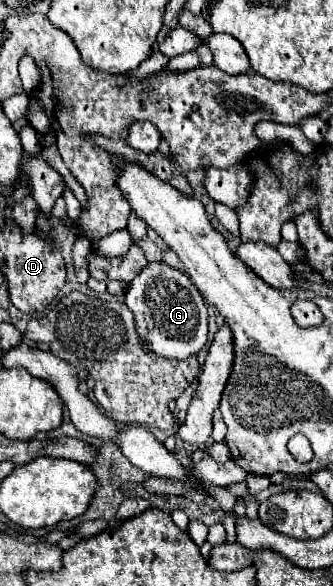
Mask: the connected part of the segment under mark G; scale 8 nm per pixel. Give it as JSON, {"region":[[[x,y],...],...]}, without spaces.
{"region":[[[147,264],[129,284],[125,304],[133,310],[137,336],[147,352],[161,358],[185,360],[207,342],[207,306],[195,284],[183,272],[167,264]]]}

